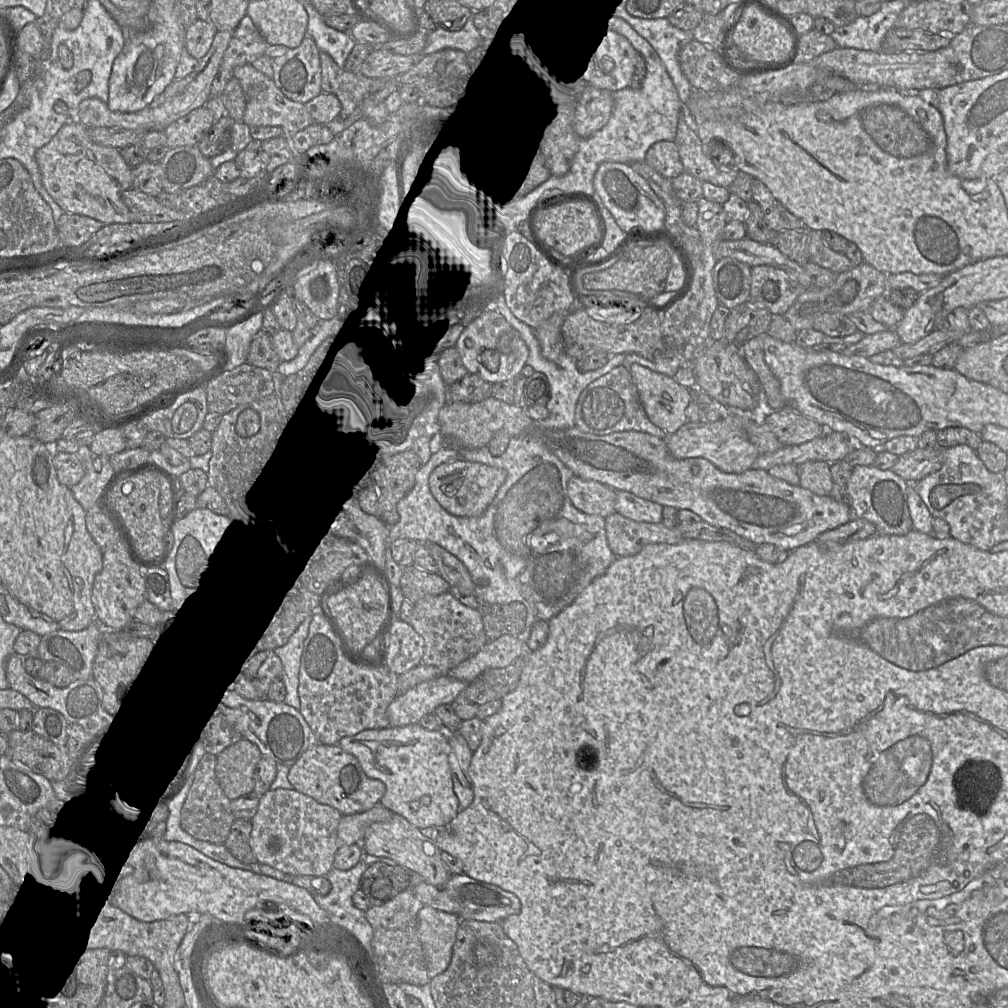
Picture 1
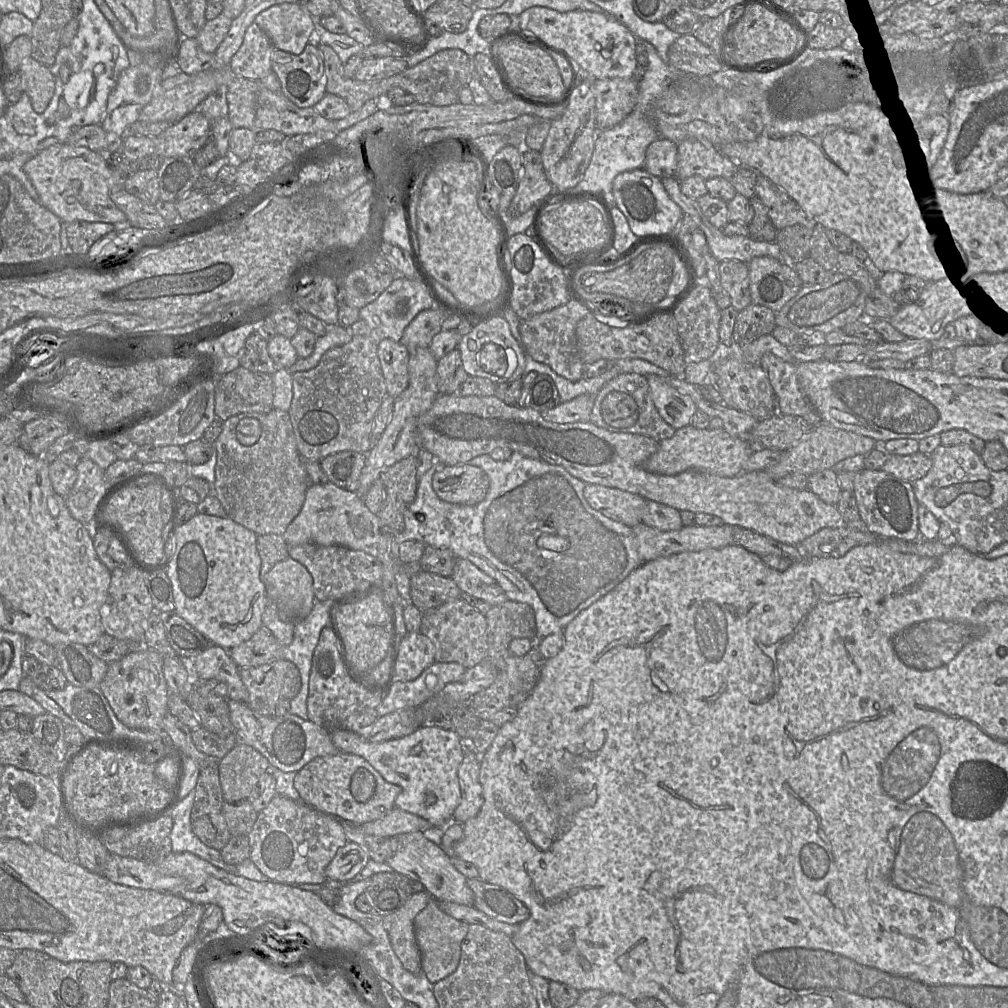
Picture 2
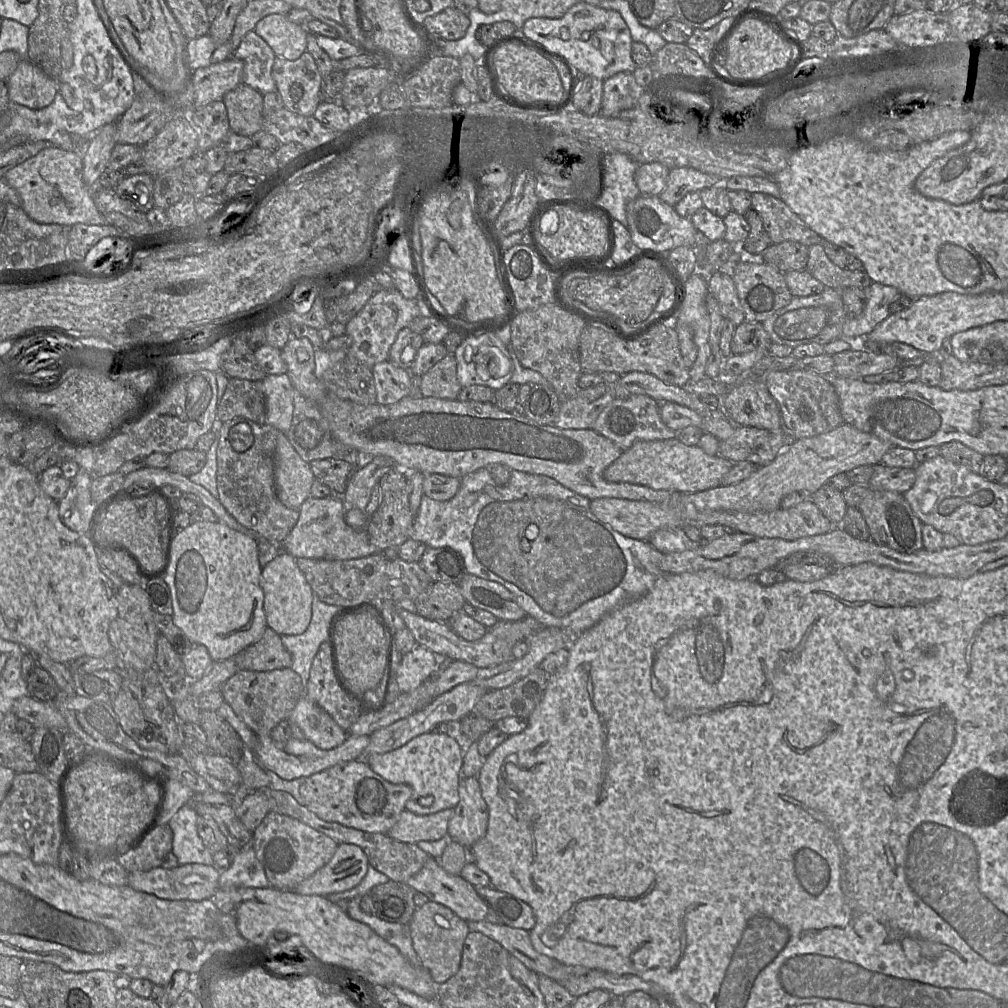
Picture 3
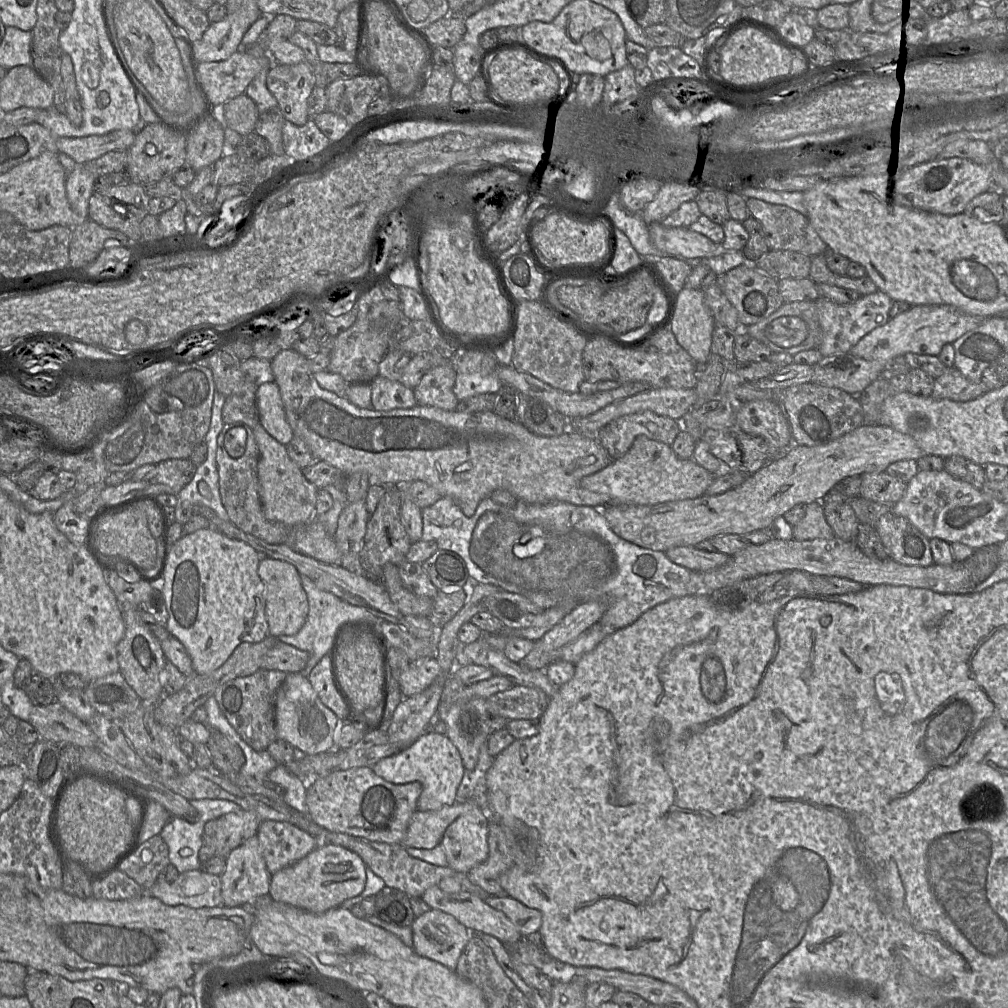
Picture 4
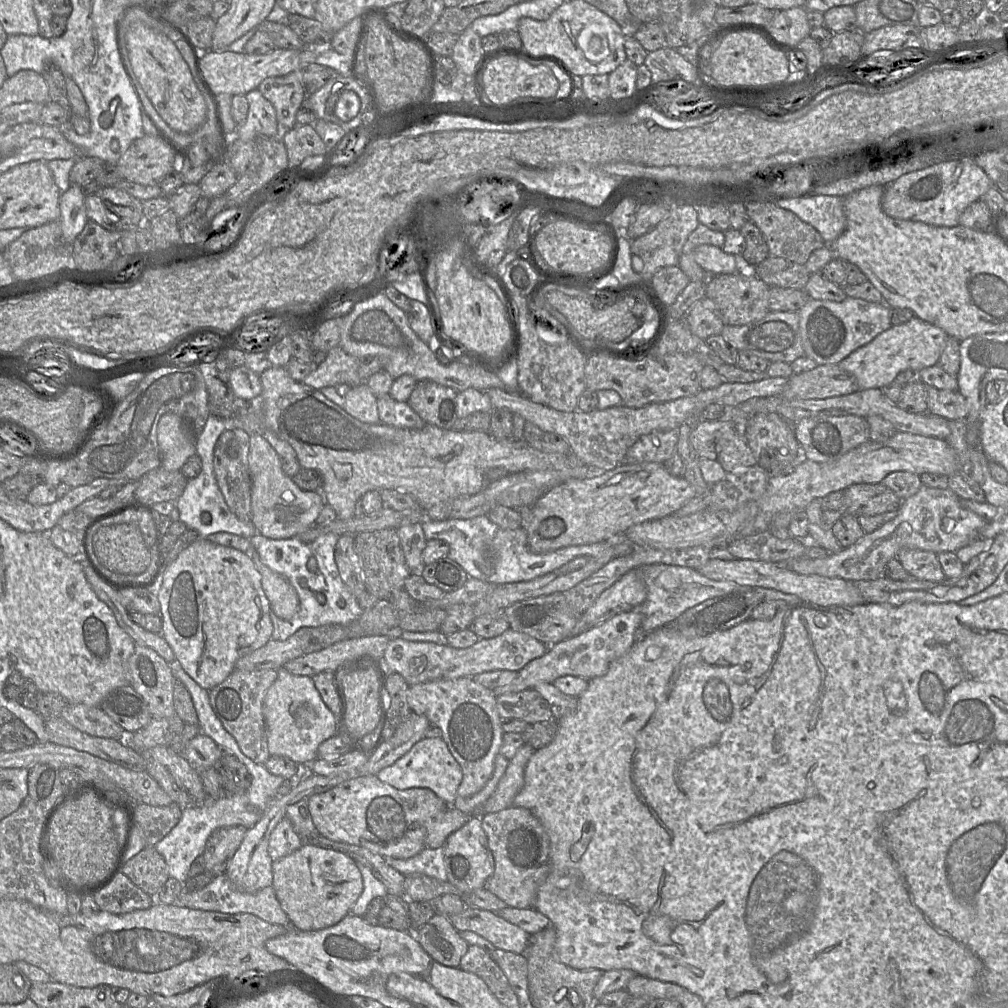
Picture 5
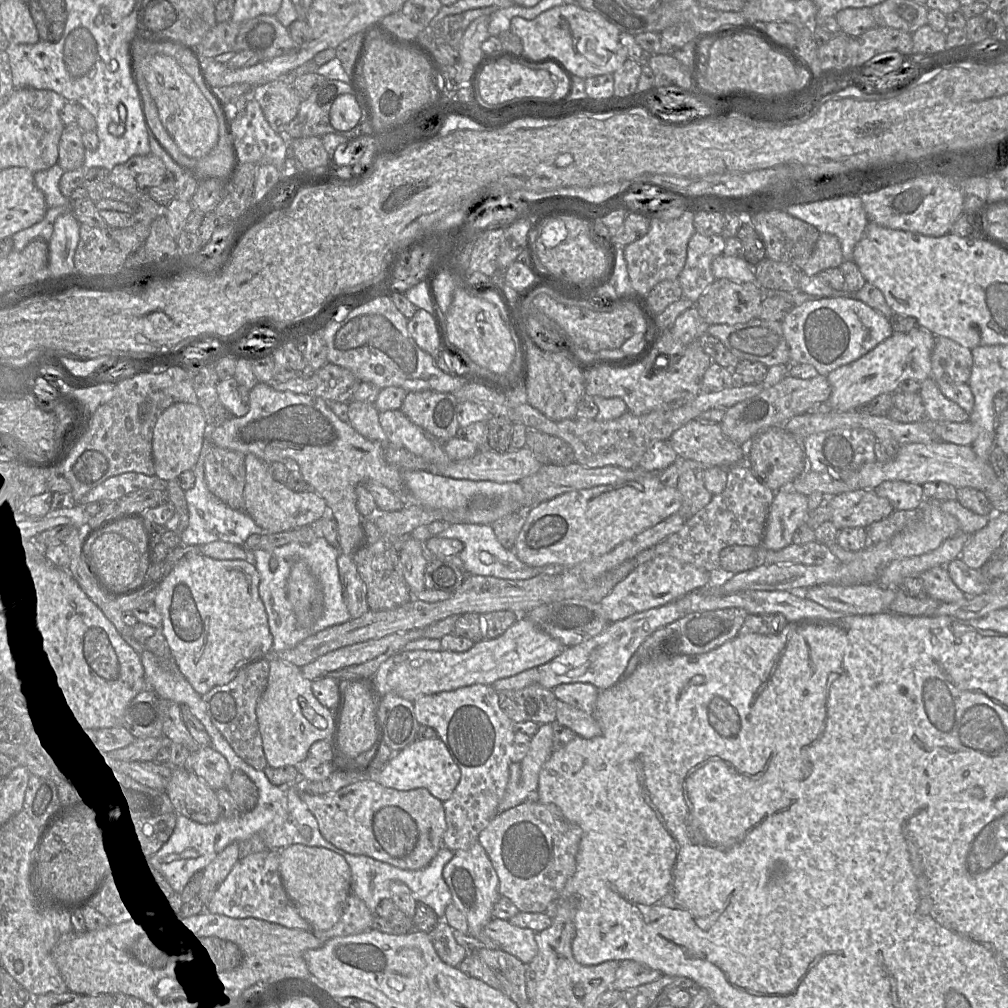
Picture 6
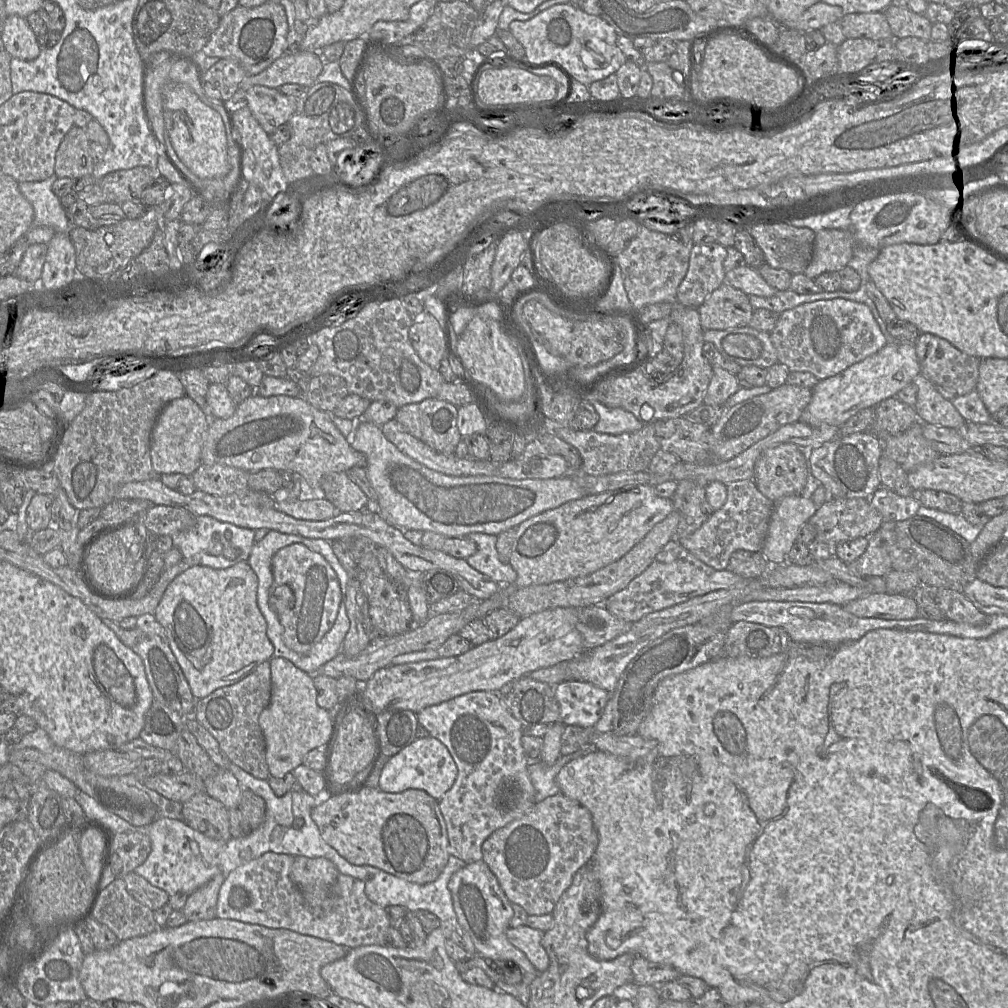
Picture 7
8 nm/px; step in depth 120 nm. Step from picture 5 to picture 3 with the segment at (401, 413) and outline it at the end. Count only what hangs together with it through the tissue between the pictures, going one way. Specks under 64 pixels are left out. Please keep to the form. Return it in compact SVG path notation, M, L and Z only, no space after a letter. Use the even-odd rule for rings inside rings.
M386 360L375 364L372 373L378 404L395 404L402 398L412 395L412 374L409 370Z

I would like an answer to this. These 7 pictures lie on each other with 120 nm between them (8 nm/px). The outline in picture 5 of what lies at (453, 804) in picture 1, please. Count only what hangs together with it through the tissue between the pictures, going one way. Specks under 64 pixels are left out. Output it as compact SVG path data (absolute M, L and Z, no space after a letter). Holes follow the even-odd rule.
M280 668L263 701L267 744L270 756L282 756L296 764L310 764L319 745L335 735L335 715L322 701L312 678L294 675ZM426 738L416 742L412 748L392 765L382 769L376 775L379 780L398 790L409 788L427 788L452 805L457 797L457 790L462 781L462 770L450 753L442 738Z

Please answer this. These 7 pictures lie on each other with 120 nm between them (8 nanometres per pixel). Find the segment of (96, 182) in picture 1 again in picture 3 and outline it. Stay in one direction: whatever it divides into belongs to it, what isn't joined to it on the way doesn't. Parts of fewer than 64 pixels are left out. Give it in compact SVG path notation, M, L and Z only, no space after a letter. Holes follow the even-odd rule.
M46 147L37 155L30 157L4 175L6 183L14 188L22 199L22 209L34 221L41 224L75 224L107 225L108 222L99 211L94 201L94 190L83 179L83 162L80 150L67 151L59 147Z

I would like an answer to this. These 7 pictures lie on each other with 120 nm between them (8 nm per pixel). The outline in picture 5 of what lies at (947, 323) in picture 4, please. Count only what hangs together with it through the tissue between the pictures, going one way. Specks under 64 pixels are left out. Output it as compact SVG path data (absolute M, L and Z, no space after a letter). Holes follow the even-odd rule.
M914 316L907 323L892 325L871 342L853 351L837 365L856 379L858 391L882 389L904 370L911 369L919 372L923 368L937 364L948 338L949 335L941 328Z

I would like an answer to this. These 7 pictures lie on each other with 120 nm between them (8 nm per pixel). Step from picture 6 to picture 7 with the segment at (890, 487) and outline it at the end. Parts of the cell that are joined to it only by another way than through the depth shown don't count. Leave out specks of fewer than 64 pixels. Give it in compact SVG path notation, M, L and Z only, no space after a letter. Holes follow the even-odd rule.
M880 486L869 498L872 506L885 521L904 521L918 513L920 502L916 496L903 497L890 489Z

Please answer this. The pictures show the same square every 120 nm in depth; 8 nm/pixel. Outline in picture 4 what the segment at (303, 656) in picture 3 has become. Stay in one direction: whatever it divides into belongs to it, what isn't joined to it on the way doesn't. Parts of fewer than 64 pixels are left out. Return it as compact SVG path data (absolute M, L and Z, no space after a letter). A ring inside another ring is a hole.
M304 575L301 576L301 584L307 595L309 605L306 621L295 635L283 635L276 638L308 653L309 659L305 668L301 671L303 675L308 677L310 671L323 656L327 654L331 656L337 645L336 638L344 628L356 627L374 633L374 630L377 629L375 626L383 619L379 619L365 608L354 606L330 592L319 589L310 578Z

